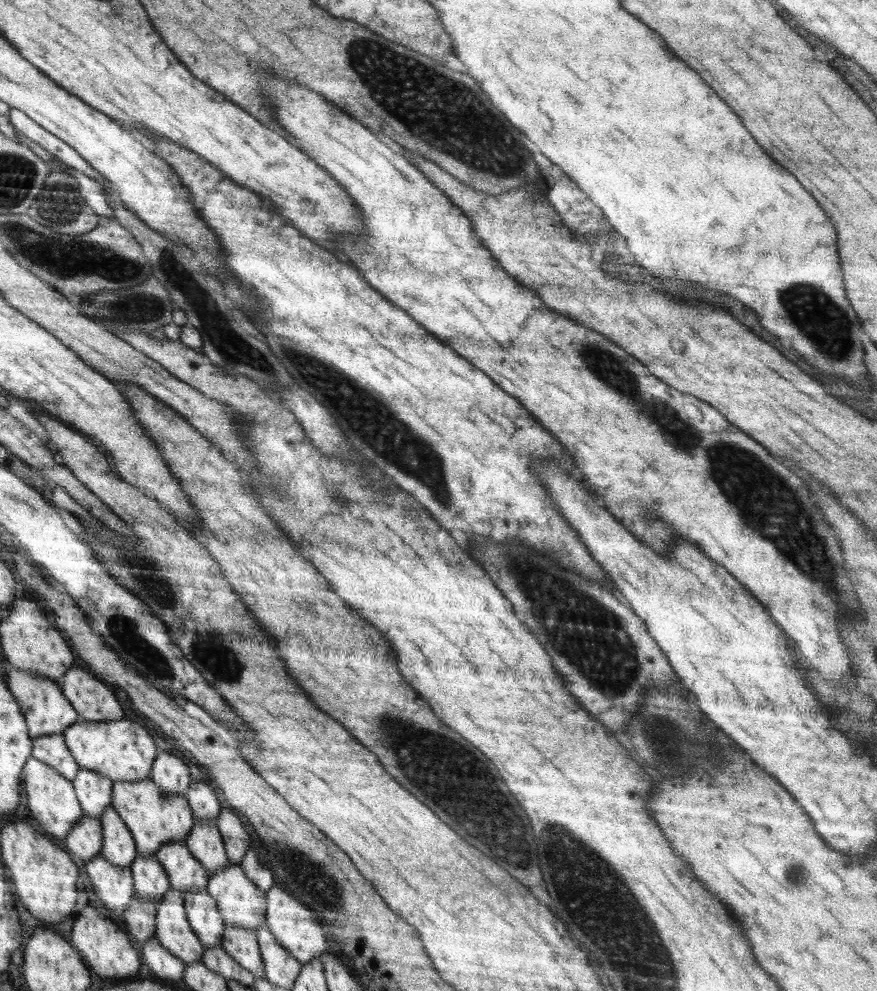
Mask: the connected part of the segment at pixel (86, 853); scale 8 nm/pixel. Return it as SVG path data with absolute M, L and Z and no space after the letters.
M83 814L78 826L62 842L67 844L68 852L76 856L76 860L81 860L80 864L84 865L102 853L102 824L98 819Z

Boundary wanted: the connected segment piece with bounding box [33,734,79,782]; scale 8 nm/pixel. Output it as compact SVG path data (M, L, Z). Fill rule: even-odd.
M63 734L37 736L34 740L33 757L50 765L50 768L54 768L66 780L74 782L79 766L68 747Z

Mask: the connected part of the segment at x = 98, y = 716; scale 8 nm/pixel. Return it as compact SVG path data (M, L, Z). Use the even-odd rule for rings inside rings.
M72 665L61 684L65 696L79 713L80 721L109 721L124 717L114 692L94 680L86 670Z

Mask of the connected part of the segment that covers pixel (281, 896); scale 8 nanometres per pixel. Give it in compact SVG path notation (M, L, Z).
M274 885L266 893L265 921L280 946L286 948L302 965L313 958L321 958L328 946L328 940L319 918L282 885Z

